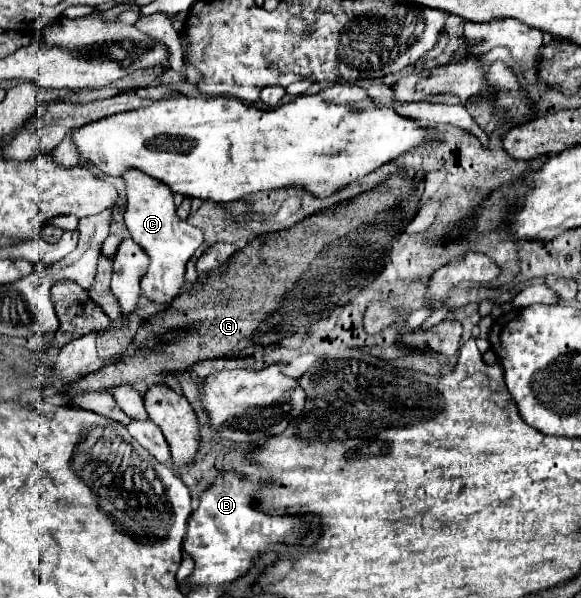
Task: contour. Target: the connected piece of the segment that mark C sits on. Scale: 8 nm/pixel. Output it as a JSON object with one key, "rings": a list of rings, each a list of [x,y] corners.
{"rings":[[[127,170],[123,180],[127,186],[125,226],[131,234],[131,238],[151,258],[149,270],[141,280],[143,296],[153,302],[167,304],[181,292],[185,266],[187,266],[189,258],[193,256],[193,252],[203,244],[203,234],[195,226],[191,226],[189,222],[185,222],[177,216],[173,194],[171,194],[171,190],[167,190],[167,186],[163,186],[163,182],[147,176],[139,170]]]}

